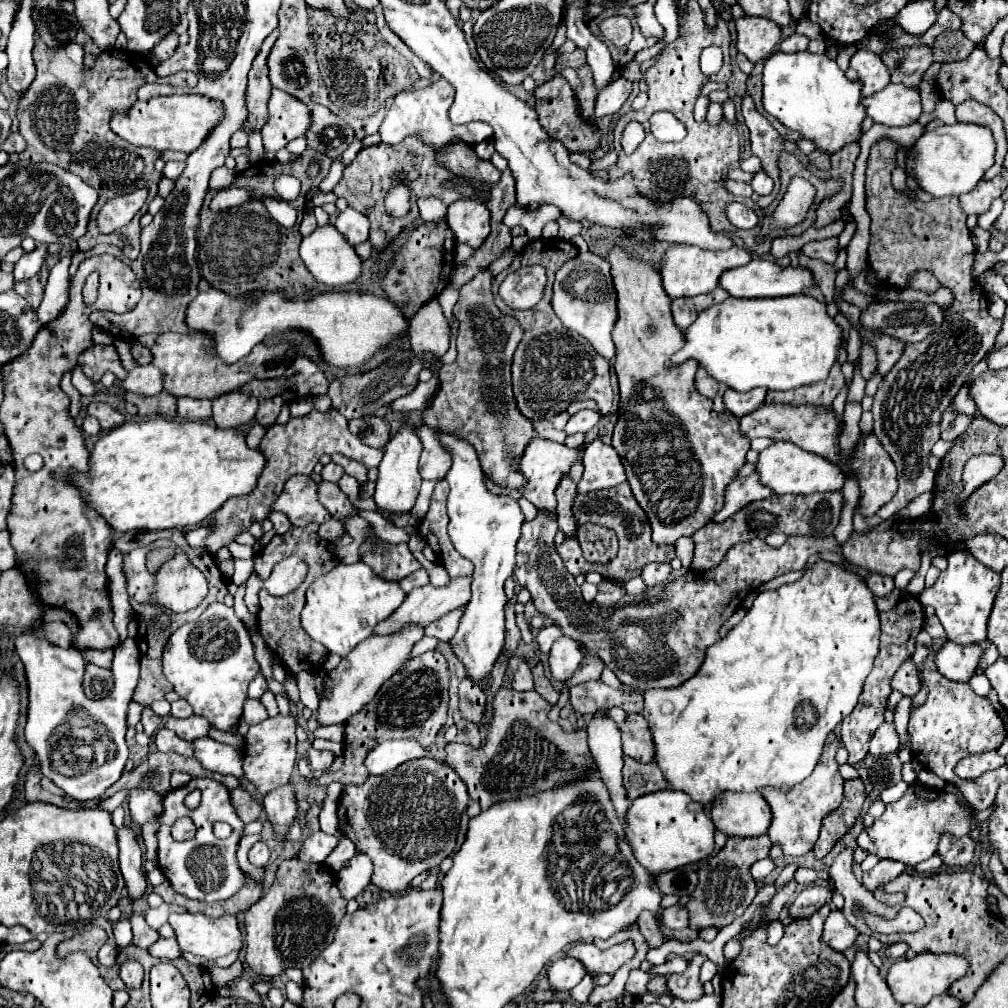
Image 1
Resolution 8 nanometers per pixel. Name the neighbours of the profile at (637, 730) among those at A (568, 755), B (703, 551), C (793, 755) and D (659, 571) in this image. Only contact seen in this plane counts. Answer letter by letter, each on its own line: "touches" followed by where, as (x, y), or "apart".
A: apart
B: apart
C: touches (651, 735)
D: apart

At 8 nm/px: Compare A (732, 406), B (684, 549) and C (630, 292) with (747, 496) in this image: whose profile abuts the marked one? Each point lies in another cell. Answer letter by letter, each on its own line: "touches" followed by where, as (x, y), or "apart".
A: apart
B: apart
C: touches (723, 499)

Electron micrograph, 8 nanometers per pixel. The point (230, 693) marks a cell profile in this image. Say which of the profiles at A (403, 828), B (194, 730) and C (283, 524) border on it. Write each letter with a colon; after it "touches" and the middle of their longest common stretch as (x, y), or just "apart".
A: apart
B: touches (203, 717)
C: apart

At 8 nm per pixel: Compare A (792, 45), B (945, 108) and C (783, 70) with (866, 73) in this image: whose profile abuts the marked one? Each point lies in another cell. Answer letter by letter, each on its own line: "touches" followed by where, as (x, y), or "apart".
A: apart
B: apart
C: touches (860, 88)

